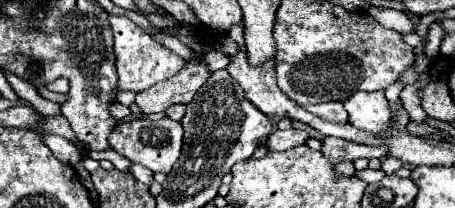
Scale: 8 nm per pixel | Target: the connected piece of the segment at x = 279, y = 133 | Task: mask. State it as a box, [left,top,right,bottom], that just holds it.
[265,128,309,150]

